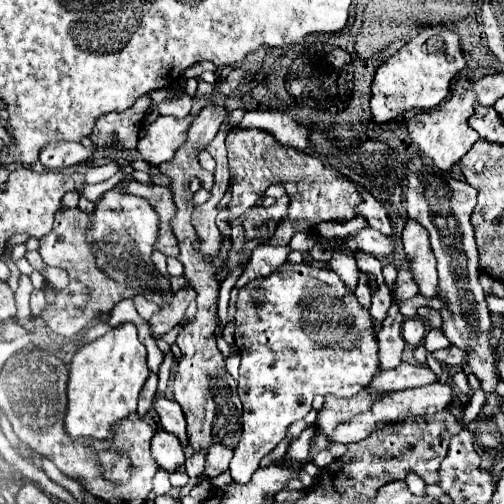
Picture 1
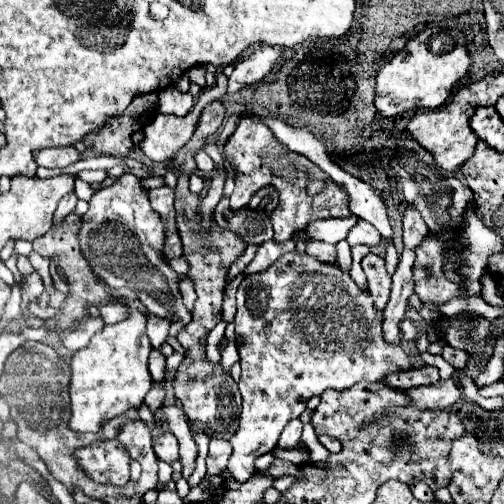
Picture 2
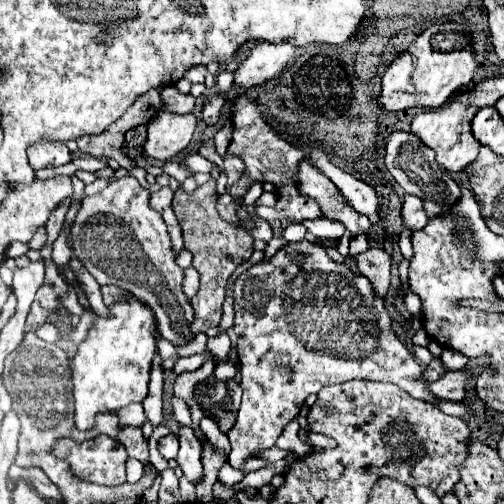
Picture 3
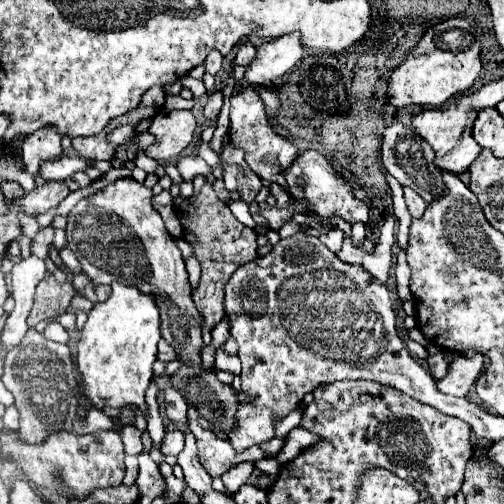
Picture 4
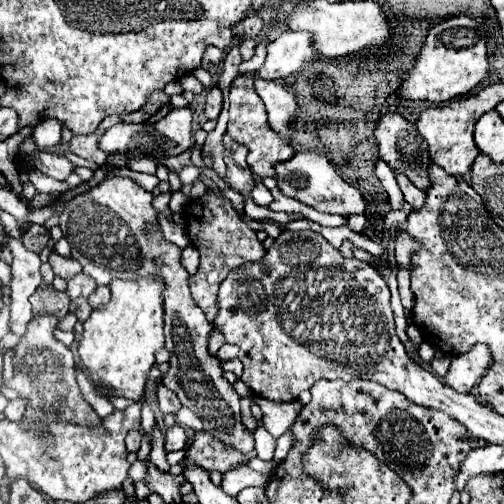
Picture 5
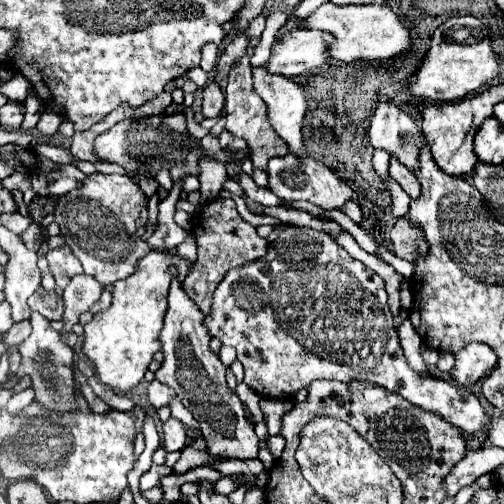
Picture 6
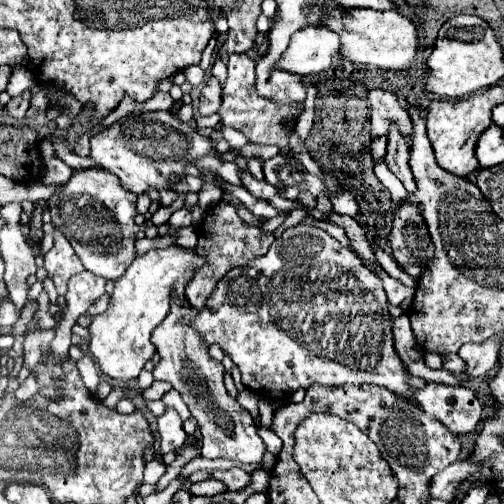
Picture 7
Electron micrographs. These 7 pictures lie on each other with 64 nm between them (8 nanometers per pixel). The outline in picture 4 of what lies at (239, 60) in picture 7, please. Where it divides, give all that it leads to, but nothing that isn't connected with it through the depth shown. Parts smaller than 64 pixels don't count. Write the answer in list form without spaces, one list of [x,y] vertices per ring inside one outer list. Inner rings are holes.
[[[254,86],[242,88],[238,94],[234,94],[230,98],[230,102],[232,102],[232,106],[230,106],[230,142],[236,148],[244,150],[244,160],[248,162],[248,166],[252,168],[254,174],[258,174],[266,182],[276,182],[284,190],[288,190],[284,172],[292,166],[292,162],[298,156],[296,146],[272,130],[272,126],[268,124],[266,112],[264,112],[264,104]]]

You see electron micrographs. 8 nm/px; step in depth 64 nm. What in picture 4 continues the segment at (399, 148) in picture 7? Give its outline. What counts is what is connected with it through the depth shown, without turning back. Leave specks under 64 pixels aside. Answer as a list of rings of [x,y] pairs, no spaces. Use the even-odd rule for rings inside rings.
[[[404,188],[404,200],[406,200],[410,216],[412,218],[422,218],[422,214],[426,210],[426,204],[424,204],[424,200],[412,188]]]

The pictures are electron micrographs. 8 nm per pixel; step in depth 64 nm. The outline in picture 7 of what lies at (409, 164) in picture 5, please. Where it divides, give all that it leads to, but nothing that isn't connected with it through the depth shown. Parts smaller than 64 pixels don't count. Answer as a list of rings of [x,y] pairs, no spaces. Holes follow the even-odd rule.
[[[368,90],[368,104],[370,104],[370,124],[372,124],[372,140],[380,136],[388,136],[390,124],[398,126],[398,132],[404,138],[412,136],[412,120],[408,112],[400,106],[394,92],[386,90]]]

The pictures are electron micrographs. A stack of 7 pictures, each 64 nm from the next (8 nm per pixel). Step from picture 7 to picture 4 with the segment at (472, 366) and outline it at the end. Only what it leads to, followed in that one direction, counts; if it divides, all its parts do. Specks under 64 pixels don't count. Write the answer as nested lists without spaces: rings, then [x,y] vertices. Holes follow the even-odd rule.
[[[454,356],[448,374],[436,382],[438,390],[450,396],[466,396],[484,368],[484,356]]]

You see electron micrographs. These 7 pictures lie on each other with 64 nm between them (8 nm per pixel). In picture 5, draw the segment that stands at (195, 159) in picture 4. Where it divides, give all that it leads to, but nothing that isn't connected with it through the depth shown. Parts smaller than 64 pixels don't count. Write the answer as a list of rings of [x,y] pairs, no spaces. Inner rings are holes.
[[[188,164],[188,166],[184,166],[184,168],[178,172],[178,176],[180,176],[182,184],[192,184],[194,180],[198,180],[198,176],[200,176],[200,168],[194,166],[194,164]]]

